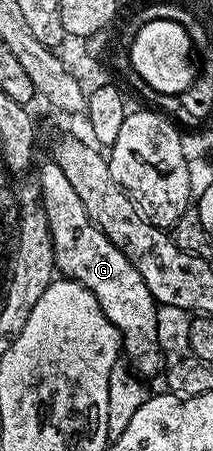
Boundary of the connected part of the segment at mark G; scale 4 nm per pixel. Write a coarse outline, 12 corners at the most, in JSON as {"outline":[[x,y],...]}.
{"outline":[[56,160],[38,168],[56,273],[83,284],[142,379],[163,370],[159,303],[87,216]]}

